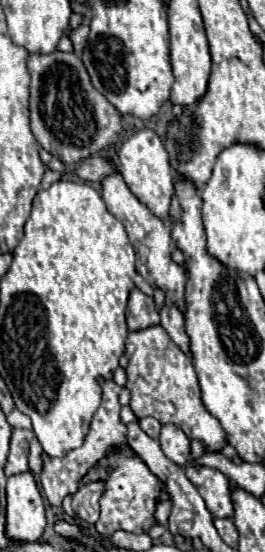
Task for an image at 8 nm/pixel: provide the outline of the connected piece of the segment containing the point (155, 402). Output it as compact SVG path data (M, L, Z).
M156 325L142 331L128 333L126 337L126 355L130 359L126 373L126 387L132 393L130 409L138 419L142 417L158 417L160 423L178 425L190 439L202 441L208 451L220 451L226 443L226 433L220 427L218 419L214 419L202 405L200 385L190 357L186 357L174 341L170 341L168 333Z

